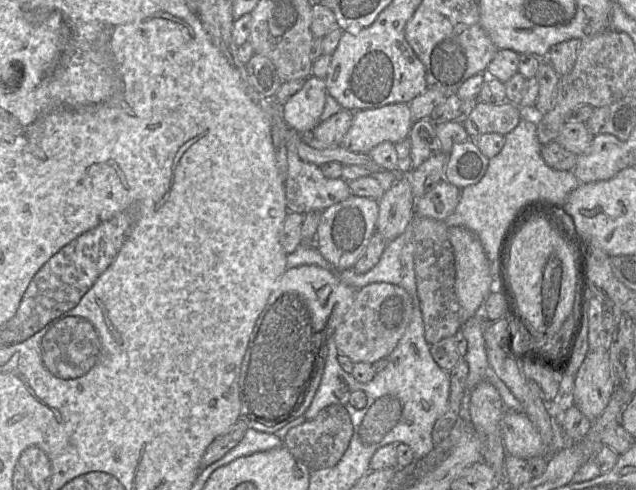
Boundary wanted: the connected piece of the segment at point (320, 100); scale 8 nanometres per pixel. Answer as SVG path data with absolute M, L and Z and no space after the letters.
M309 76L301 90L282 106L282 115L289 127L301 134L310 134L321 123L326 92L325 80Z

